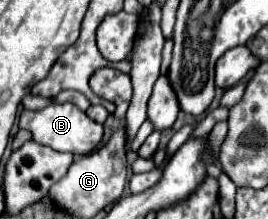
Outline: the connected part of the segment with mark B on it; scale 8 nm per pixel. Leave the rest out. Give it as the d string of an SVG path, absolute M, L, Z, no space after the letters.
M51 103L41 111L23 111L19 119L19 127L31 131L35 143L47 145L55 151L69 151L73 155L87 155L95 151L95 147L101 143L101 137L103 137L103 125L89 119L73 103L63 103L63 105Z

